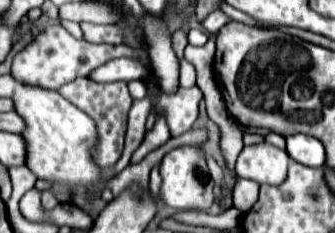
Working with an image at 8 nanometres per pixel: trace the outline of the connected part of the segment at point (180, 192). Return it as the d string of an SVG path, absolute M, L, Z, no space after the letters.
M185 145L177 147L175 151L169 151L161 161L161 191L159 199L171 207L171 209L209 209L215 203L215 181L209 175L209 169L205 165L205 157L197 153L197 147Z

